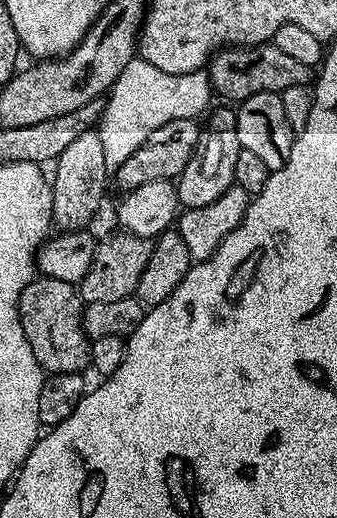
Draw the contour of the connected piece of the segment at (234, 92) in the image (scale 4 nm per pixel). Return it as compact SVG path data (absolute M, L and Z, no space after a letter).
M272 42L249 47L230 46L223 48L209 61L207 71L212 91L216 95L218 92L219 95L233 100L229 102L240 102L264 92L280 94L291 86L308 85L311 80L311 70L307 66L303 66L303 62L275 50Z

